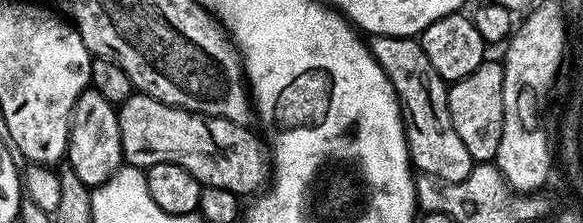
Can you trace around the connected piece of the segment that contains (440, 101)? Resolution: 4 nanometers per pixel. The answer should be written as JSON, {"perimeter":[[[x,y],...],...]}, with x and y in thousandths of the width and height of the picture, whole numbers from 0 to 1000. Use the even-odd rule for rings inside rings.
{"perimeter":[[[643,152],[631,184],[631,224],[642,247],[645,278],[662,318],[679,430],[686,444],[686,480],[693,511],[693,601],[700,628],[700,700],[722,780],[750,794],[753,812],[791,812],[806,785],[811,749],[806,677],[799,677],[799,641],[779,587],[779,534],[772,534],[768,493],[768,381],[762,350],[744,318],[738,265],[731,265],[731,229],[720,206],[714,166],[678,166],[676,157]]]}

